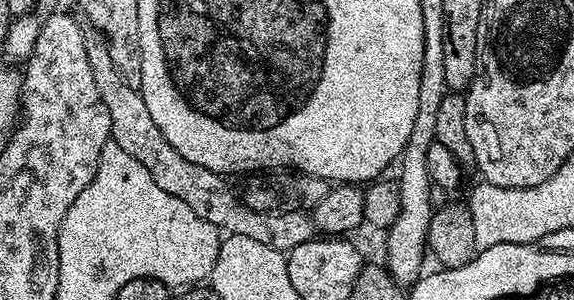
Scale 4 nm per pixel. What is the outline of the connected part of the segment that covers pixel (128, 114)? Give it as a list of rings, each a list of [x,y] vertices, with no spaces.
[[[86,27],[82,34],[84,51],[88,51],[88,64],[92,66],[92,80],[96,83],[96,91],[100,91],[100,99],[104,99],[104,107],[108,107],[110,140],[116,142],[127,155],[132,155],[136,163],[141,163],[163,191],[168,191],[168,195],[176,195],[180,203],[188,203],[188,207],[192,207],[192,211],[196,211],[200,219],[212,223],[212,227],[223,234],[248,235],[248,239],[257,239],[259,243],[264,243],[264,247],[272,247],[284,254],[300,247],[300,243],[315,240],[314,218],[310,213],[252,211],[252,207],[244,204],[235,190],[234,193],[230,190],[230,185],[226,182],[229,180],[223,174],[214,173],[211,169],[184,159],[184,155],[180,155],[180,151],[176,151],[176,147],[172,147],[168,139],[164,139],[160,127],[156,127],[152,120],[152,115],[148,115],[148,106],[145,105],[141,92],[128,87],[120,71],[116,71],[101,33]]]

